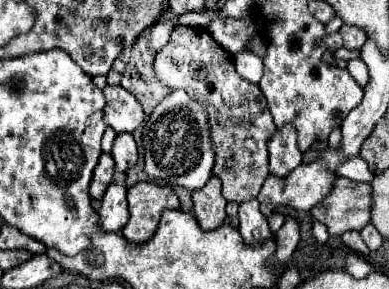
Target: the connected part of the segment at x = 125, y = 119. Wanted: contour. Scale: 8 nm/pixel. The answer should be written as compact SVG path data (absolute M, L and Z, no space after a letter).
M107 85L103 89L107 105L105 105L105 123L115 133L135 133L143 125L143 107L139 107L139 101L129 93L123 91L121 85L111 87Z

